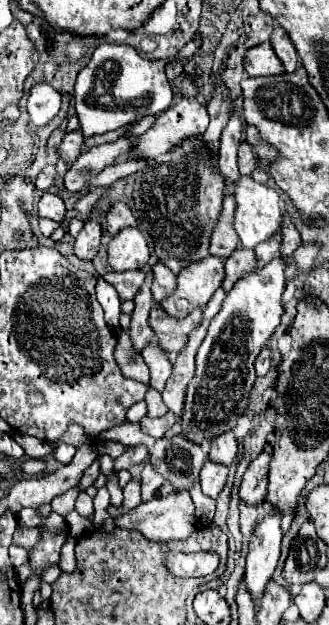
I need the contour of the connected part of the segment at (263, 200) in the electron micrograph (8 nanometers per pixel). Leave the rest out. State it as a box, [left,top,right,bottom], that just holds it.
[232,176,284,248]

